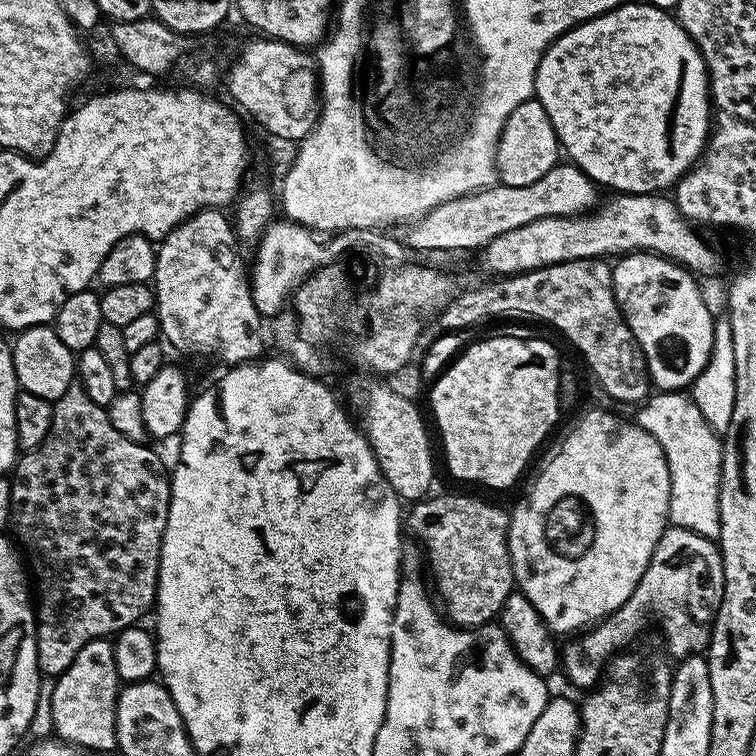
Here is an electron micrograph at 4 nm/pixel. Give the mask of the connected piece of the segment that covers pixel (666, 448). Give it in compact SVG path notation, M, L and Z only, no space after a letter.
M656 390L635 409L634 422L646 430L662 446L666 466L670 470L670 502L668 524L673 528L694 530L716 540L720 535L718 490L722 470L722 440L702 418L702 410L687 391Z

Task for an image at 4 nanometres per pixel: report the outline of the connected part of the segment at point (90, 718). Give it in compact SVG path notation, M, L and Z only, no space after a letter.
M111 639L86 642L74 658L70 670L55 677L52 688L52 727L59 739L80 748L89 748L98 754L117 751L116 699L120 696L122 681L114 662L114 643Z

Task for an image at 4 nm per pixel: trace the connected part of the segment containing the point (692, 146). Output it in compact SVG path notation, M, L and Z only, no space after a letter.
M622 2L614 10L592 20L582 22L577 28L564 32L557 40L544 51L540 65L536 71L536 90L534 98L550 114L550 122L554 126L556 136L560 140L561 149L566 153L567 159L575 164L581 172L585 172L593 184L612 188L616 194L631 194L633 196L646 196L660 194L671 189L694 167L697 160L704 155L704 146L708 142L710 129L714 124L714 109L708 91L708 67L704 65L702 54L698 46L686 34L686 30L676 21L675 15L669 9L659 8L650 2L644 4L628 4Z

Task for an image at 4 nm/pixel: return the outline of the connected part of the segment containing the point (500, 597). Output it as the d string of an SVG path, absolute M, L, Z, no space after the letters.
M436 496L413 503L406 512L406 528L420 536L420 544L428 551L426 568L432 571L432 580L440 591L442 612L457 628L476 628L499 617L500 607L516 588L514 570L508 549L509 513L496 504L487 504L476 496Z

